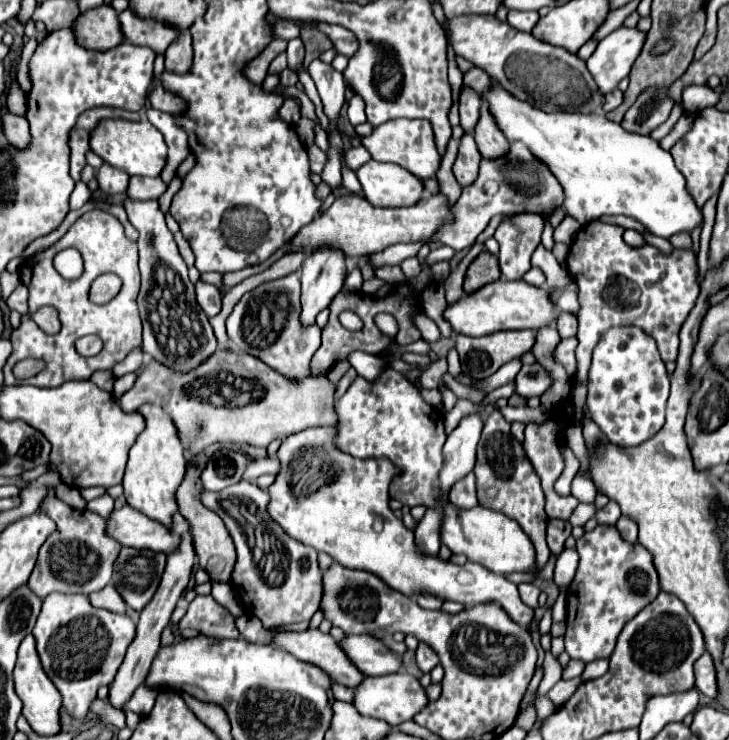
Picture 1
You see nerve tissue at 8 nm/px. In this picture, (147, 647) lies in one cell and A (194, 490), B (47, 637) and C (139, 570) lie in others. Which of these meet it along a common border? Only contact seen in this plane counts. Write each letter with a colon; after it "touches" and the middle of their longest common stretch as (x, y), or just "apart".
A: touches (192, 541)
B: touches (124, 654)
C: touches (158, 584)

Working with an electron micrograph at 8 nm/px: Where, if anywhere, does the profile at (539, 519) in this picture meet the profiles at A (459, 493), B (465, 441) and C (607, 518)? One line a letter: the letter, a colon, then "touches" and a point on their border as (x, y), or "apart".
A: touches (475, 487)
B: touches (477, 444)
C: apart

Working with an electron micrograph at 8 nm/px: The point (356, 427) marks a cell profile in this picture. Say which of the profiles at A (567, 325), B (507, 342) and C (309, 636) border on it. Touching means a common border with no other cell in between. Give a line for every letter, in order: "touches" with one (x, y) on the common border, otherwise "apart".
A: apart
B: apart
C: apart

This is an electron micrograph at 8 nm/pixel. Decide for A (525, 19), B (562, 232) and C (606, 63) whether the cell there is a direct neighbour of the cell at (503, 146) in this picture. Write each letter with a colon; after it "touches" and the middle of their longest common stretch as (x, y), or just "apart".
A: apart
B: apart
C: apart

